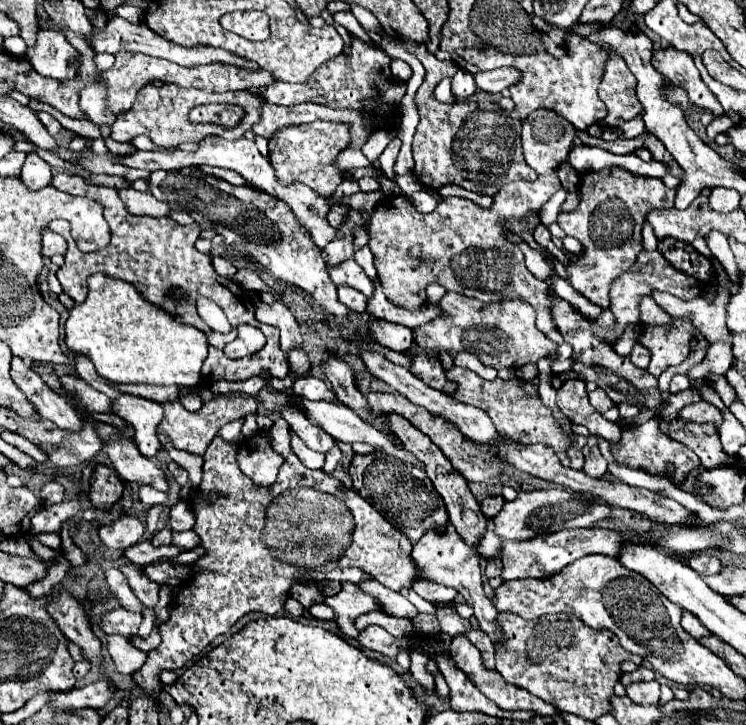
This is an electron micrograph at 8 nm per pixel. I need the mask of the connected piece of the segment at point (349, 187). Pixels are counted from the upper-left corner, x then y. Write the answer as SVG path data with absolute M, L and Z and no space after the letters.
M344 180L336 189L335 193L331 195L331 198L343 198L345 196L351 196L360 191L357 181Z

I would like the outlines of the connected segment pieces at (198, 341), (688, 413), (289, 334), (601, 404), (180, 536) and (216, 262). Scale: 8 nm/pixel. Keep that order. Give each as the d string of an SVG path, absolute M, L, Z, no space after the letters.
M95 273L87 283L87 299L69 311L65 323L67 347L87 355L101 377L115 383L179 387L193 387L201 381L201 365L207 355L207 337L203 331L173 319L173 315L147 301L123 279Z
M705 401L687 405L687 407L681 411L681 417L683 417L683 419L689 419L689 421L697 421L697 423L711 421L711 423L717 423L717 425L721 425L721 421L723 421L721 411L719 411L715 405L705 403Z
M255 295L255 317L265 323L265 325L275 325L281 331L281 349L289 351L289 347L293 347L293 343L301 343L301 335L299 335L299 325L293 317L293 313L283 305L283 303L273 303L273 305L265 305L263 301L259 301Z
M595 389L595 391L589 391L588 393L589 401L599 413L605 413L609 407L613 407L613 401L611 397L603 391L603 389Z
M183 531L183 533L173 533L173 545L181 545L187 549L193 549L199 545L199 537L195 531Z
M213 257L213 267L215 267L215 271L221 275L221 277L227 277L227 279L231 279L233 275L235 275L235 265L231 263L231 261L227 261L227 259L223 259L223 257Z

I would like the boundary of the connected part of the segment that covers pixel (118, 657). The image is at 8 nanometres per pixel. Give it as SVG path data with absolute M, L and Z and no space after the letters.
M107 635L107 649L109 649L111 659L115 661L119 673L133 675L143 667L145 659L147 659L147 653L139 651L131 643L131 639L127 639L123 635Z

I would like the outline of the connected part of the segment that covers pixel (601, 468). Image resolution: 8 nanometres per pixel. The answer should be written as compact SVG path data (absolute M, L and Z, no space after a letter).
M593 435L587 437L587 445L583 449L583 457L585 457L585 465L583 471L591 477L603 477L607 473L607 461L603 459L603 455L599 453L597 447L597 439Z

